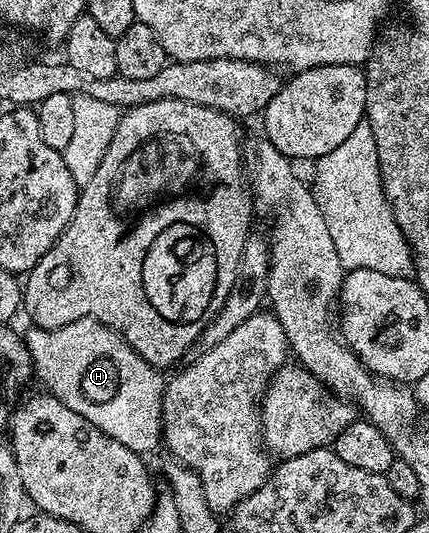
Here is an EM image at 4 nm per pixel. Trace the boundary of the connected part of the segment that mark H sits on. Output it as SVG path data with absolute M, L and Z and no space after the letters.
M84 317L75 323L67 323L67 327L62 329L39 329L36 327L29 327L29 330L24 330L25 346L33 360L33 371L36 380L41 380L46 390L52 396L58 397L60 401L67 407L71 407L71 411L76 411L78 415L83 415L83 419L87 419L87 423L95 423L95 427L99 427L99 431L103 431L111 439L115 439L115 443L123 443L123 447L127 447L131 451L142 455L150 455L153 453L163 441L163 434L161 431L161 396L165 394L166 382L163 380L162 370L157 369L151 363L147 363L147 359L143 359L134 349L121 338L114 329L108 329L103 323L99 323L95 317Z

